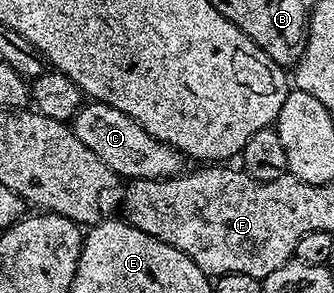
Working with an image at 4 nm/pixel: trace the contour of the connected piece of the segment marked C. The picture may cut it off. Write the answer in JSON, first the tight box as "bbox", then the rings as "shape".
{"bbox":[70,104,186,181],"shape":[[[85,104],[71,118],[70,127],[74,135],[78,135],[78,139],[82,139],[82,143],[86,143],[86,147],[90,147],[90,151],[94,151],[94,155],[98,155],[98,159],[102,159],[102,163],[106,163],[122,179],[165,181],[168,177],[181,176],[185,168],[186,161],[179,149],[152,137],[150,131],[130,119],[130,115],[109,105]]]}

